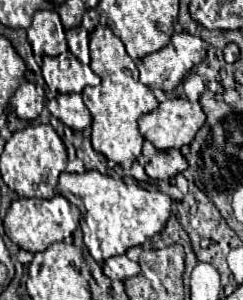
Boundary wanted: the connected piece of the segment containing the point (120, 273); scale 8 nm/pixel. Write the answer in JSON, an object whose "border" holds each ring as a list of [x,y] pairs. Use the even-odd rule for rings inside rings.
{"border":[[[125,254],[123,256],[113,256],[103,262],[103,272],[111,280],[127,280],[135,274],[139,274],[139,264],[131,262]]]}

